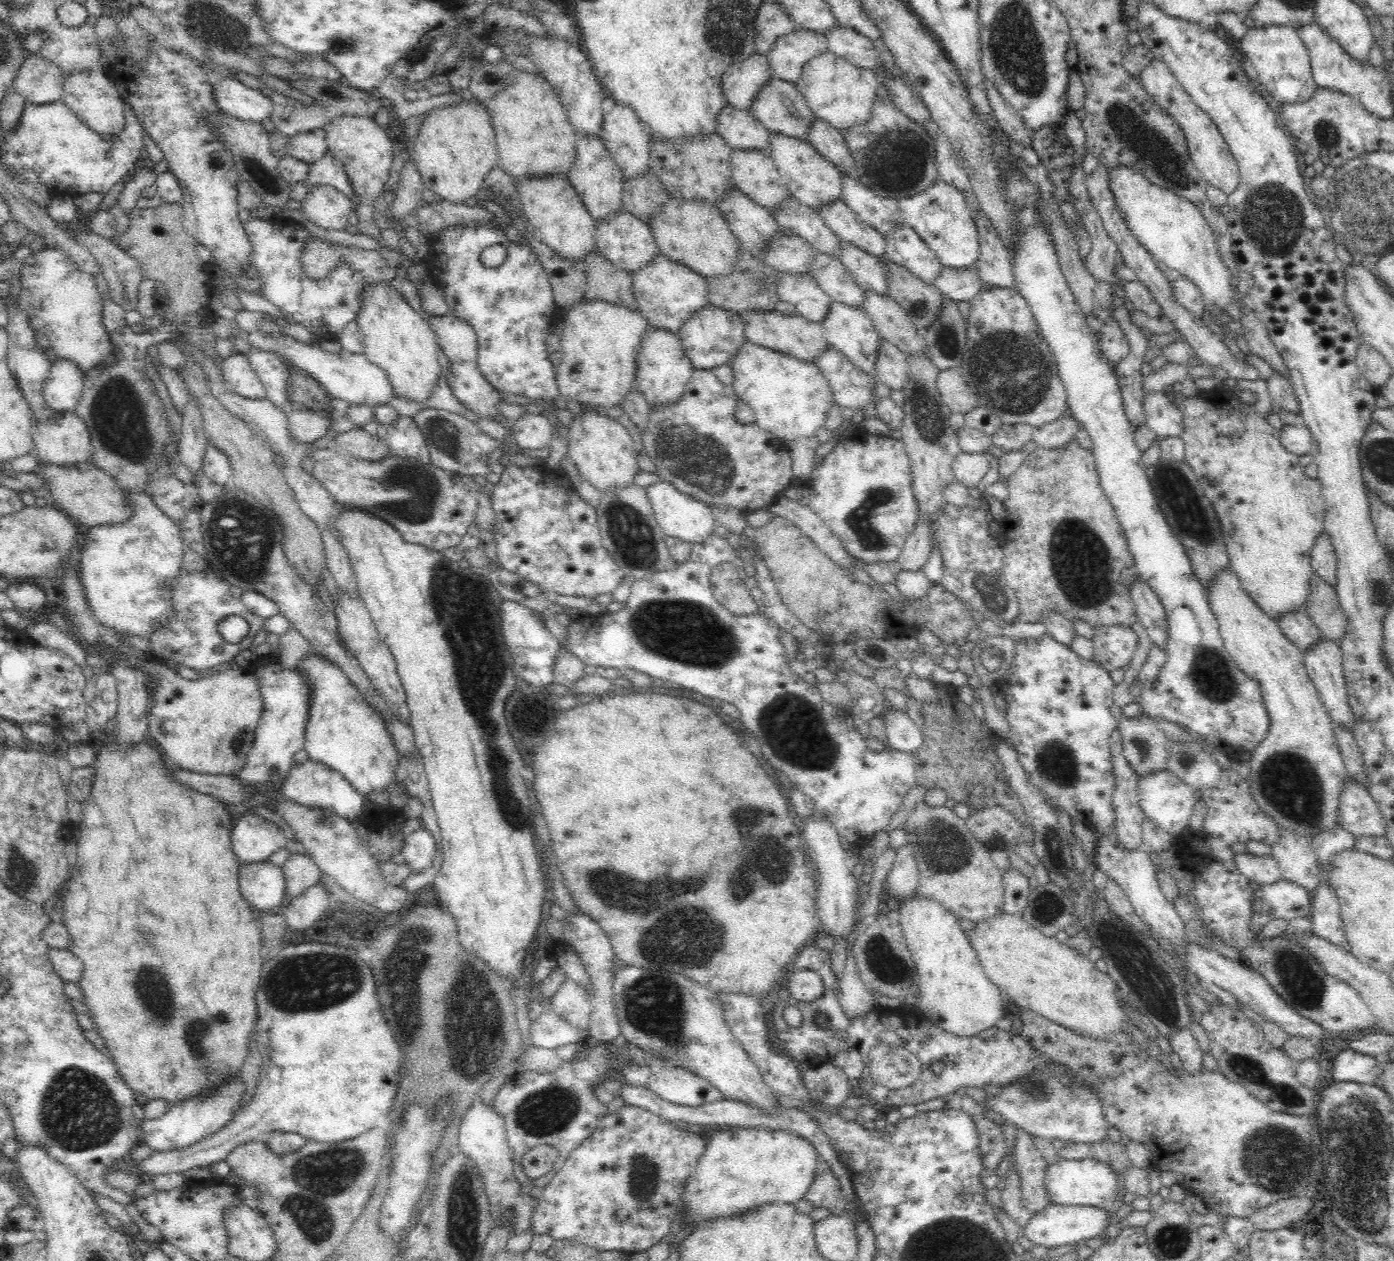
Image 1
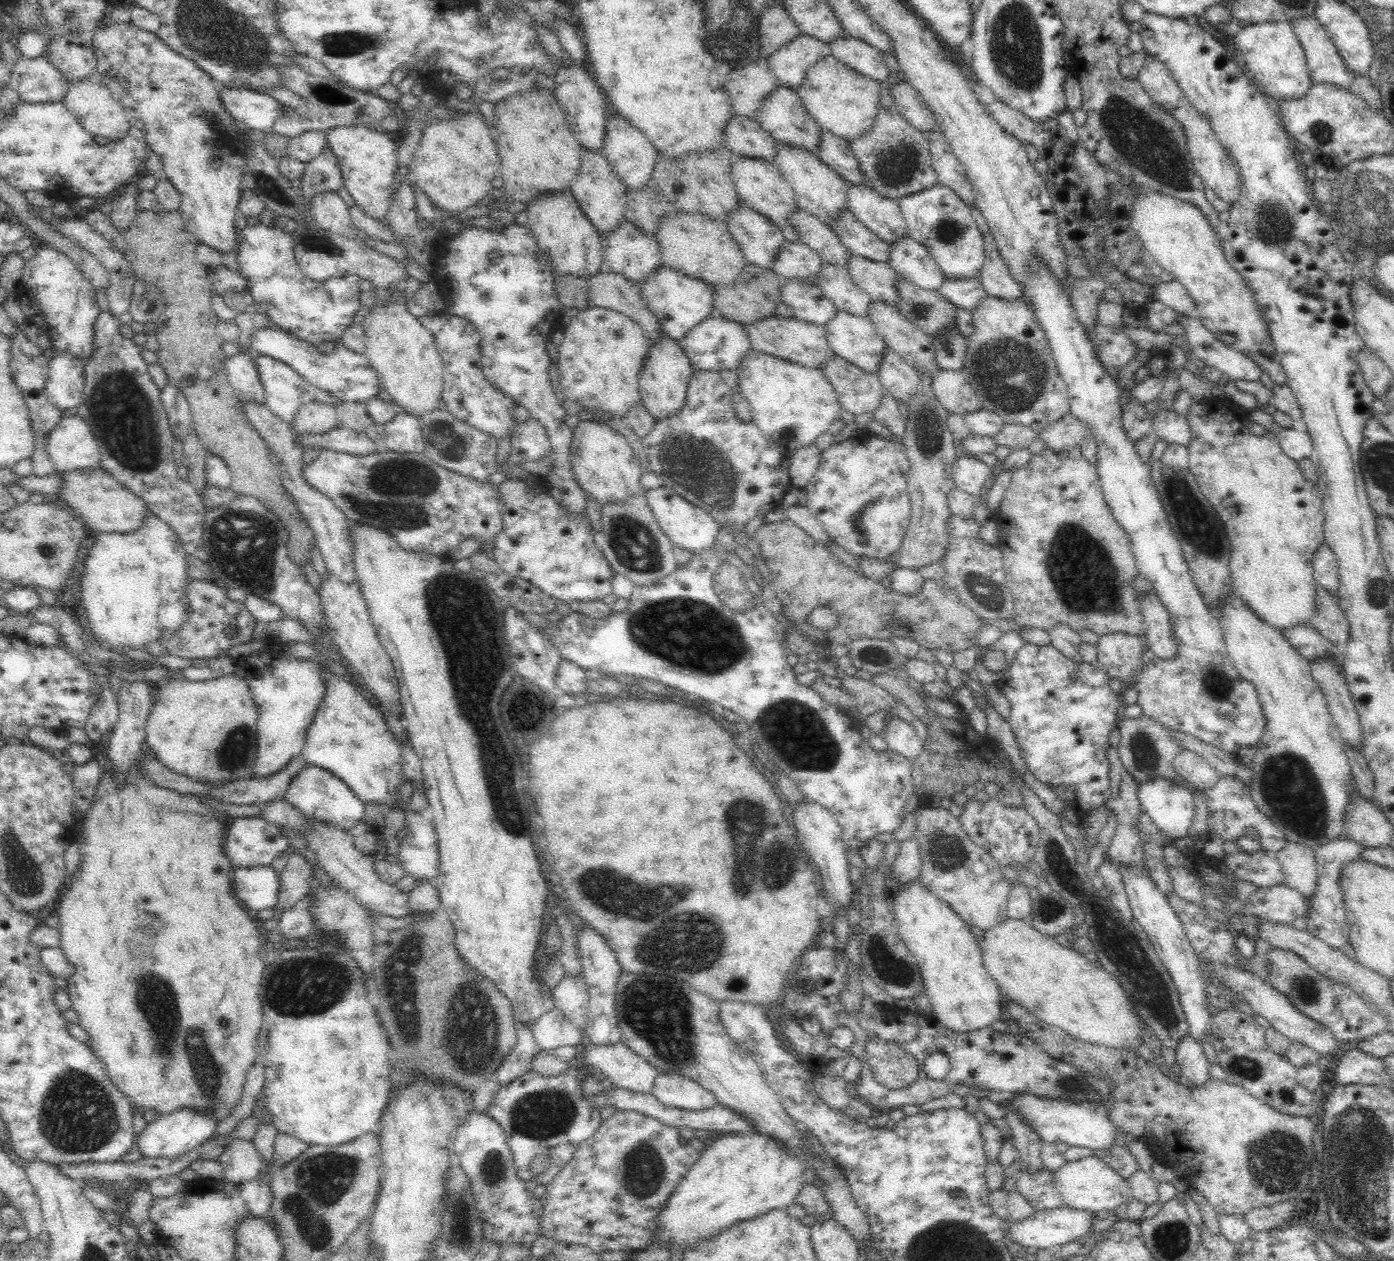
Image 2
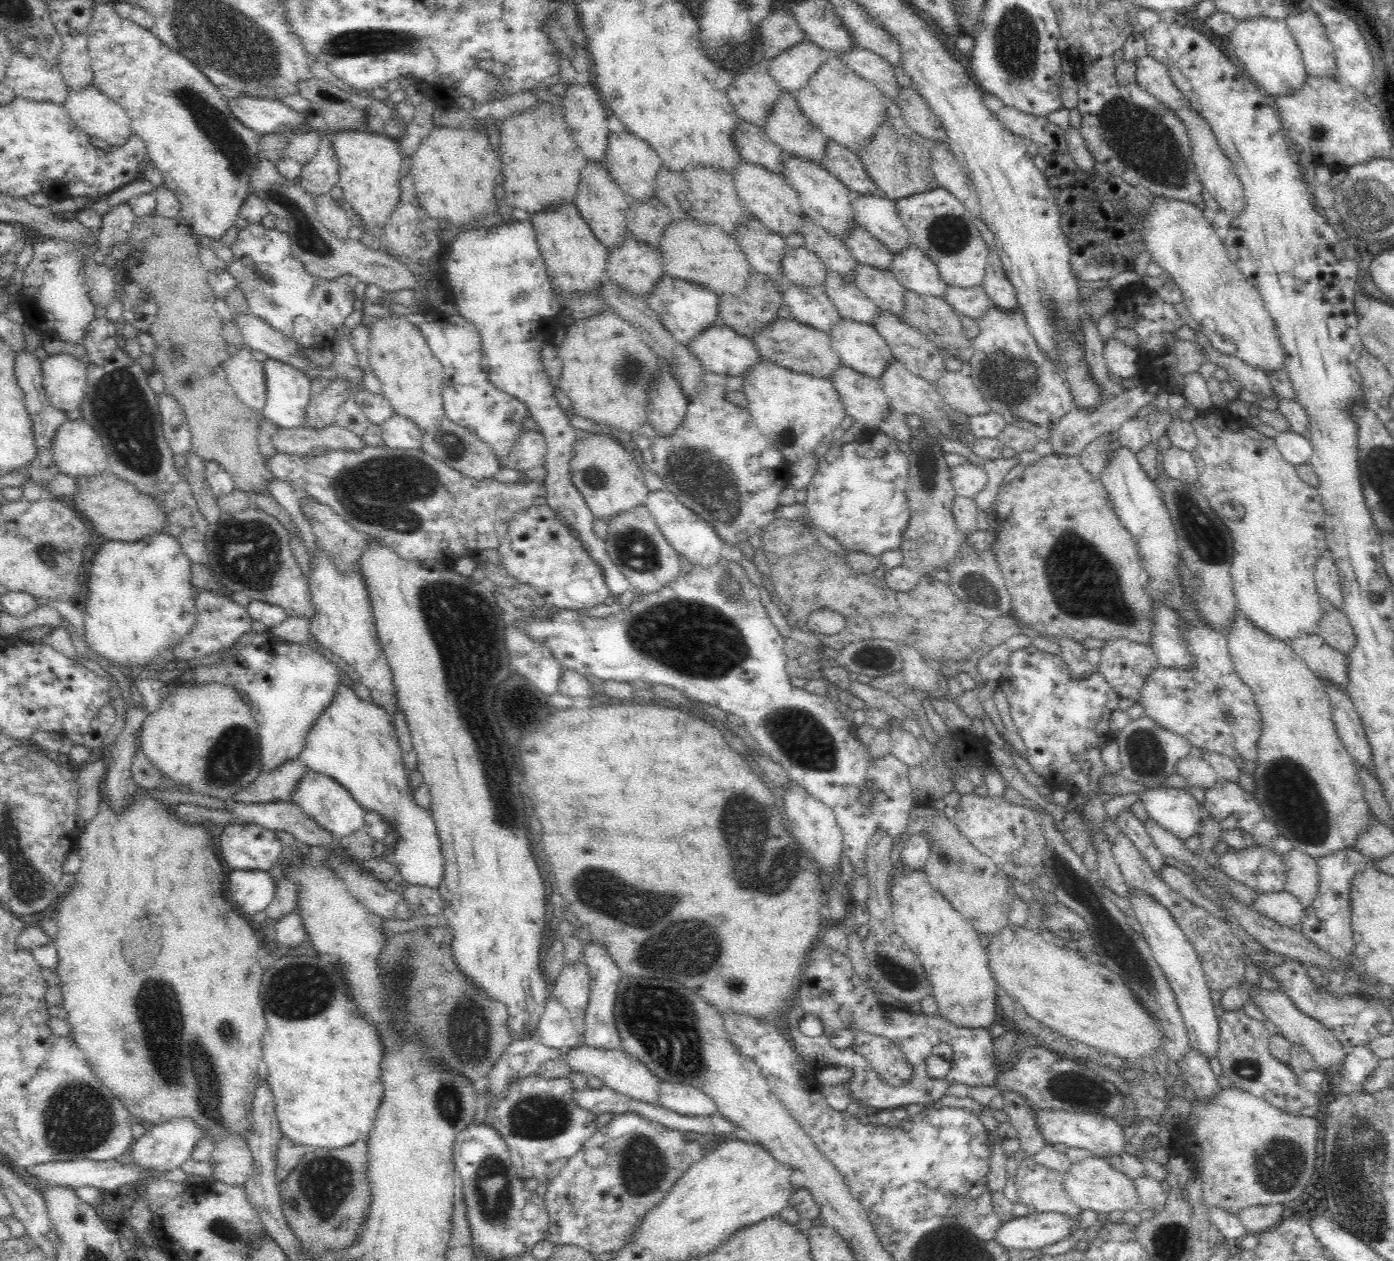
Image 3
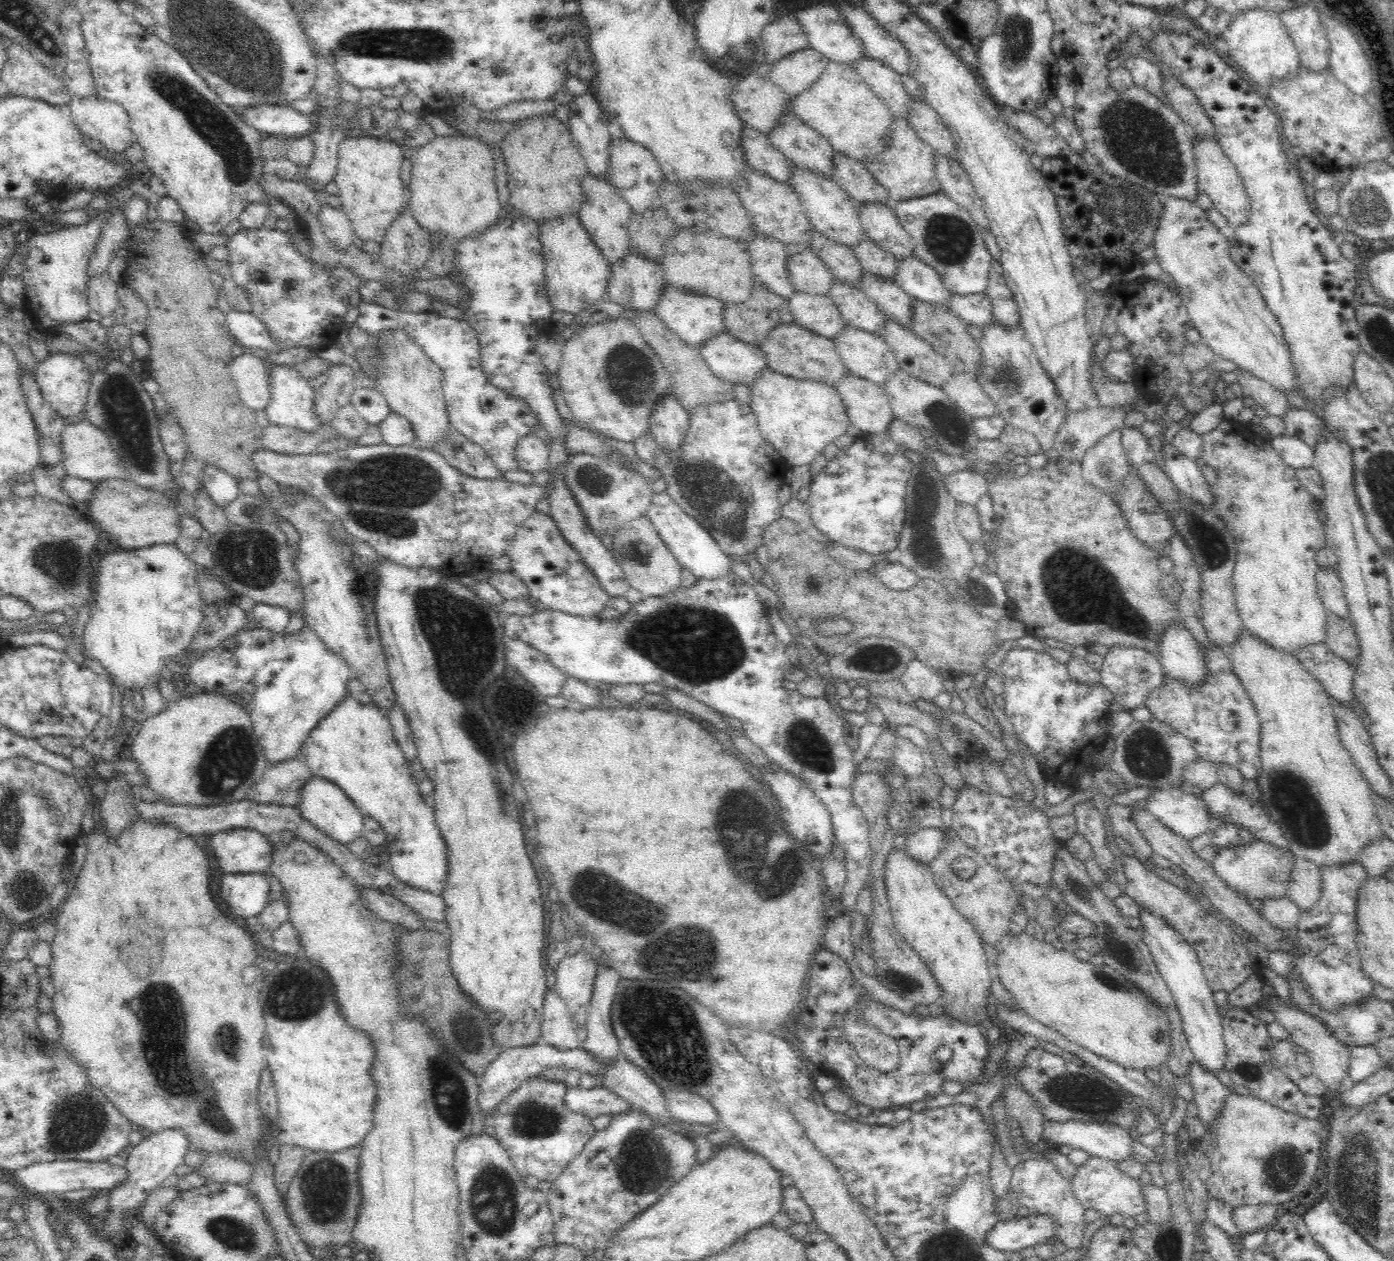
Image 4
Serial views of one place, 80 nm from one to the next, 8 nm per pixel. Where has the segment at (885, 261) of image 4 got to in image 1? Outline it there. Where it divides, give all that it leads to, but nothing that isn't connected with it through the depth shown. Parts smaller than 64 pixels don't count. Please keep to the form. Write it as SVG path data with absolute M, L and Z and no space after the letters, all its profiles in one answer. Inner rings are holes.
M843 199L824 205L818 213L842 243L850 243L874 257L884 258L885 236L862 222Z

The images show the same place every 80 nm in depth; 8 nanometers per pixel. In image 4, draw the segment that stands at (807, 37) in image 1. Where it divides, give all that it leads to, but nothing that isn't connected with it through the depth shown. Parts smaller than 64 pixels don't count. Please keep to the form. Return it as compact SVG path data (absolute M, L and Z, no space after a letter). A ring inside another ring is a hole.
M812 48L800 50L771 64L771 81L793 98L812 87L828 63L828 59Z

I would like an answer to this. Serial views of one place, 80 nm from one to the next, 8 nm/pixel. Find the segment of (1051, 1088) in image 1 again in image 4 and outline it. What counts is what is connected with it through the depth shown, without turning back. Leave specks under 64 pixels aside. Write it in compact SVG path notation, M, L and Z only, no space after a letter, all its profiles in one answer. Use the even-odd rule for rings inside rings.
M1044 1120L1043 1136L1047 1143L1051 1143L1054 1147L1068 1145L1072 1149L1084 1150L1091 1156L1091 1159L1100 1157L1114 1163L1122 1162L1123 1160L1133 1159L1134 1148L1133 1138L1126 1129L1110 1123L1099 1122L1054 1122Z

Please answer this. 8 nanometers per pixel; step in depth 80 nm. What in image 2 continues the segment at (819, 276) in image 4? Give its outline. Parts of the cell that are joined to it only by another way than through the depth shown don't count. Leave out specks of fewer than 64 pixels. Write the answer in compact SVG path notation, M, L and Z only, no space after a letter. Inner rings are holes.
M785 240L773 262L772 269L784 278L815 282L822 265L823 262L819 259L819 255L802 241Z

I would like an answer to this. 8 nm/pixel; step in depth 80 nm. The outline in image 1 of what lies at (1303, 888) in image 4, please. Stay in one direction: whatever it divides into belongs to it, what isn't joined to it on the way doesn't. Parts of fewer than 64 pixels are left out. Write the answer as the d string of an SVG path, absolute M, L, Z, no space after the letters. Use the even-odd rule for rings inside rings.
M1280 829L1280 838L1271 848L1271 857L1276 860L1281 871L1281 879L1293 882L1305 888L1309 893L1313 893L1319 884L1319 864L1312 848L1311 842L1304 836L1300 836L1294 831Z

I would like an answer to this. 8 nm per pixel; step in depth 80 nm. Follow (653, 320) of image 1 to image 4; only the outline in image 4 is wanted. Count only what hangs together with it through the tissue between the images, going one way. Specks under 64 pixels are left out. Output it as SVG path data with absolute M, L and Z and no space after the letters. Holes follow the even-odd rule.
M666 284L656 303L655 313L680 340L693 347L698 347L709 338L726 331L723 323L724 307L725 304L716 298L688 293L676 286Z

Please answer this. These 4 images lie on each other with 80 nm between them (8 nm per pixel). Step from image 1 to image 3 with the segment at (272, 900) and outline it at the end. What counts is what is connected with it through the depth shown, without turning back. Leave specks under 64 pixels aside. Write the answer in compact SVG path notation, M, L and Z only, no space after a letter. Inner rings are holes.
M232 870L226 880L226 892L234 901L239 913L255 915L272 903L276 891L275 883L262 870Z

